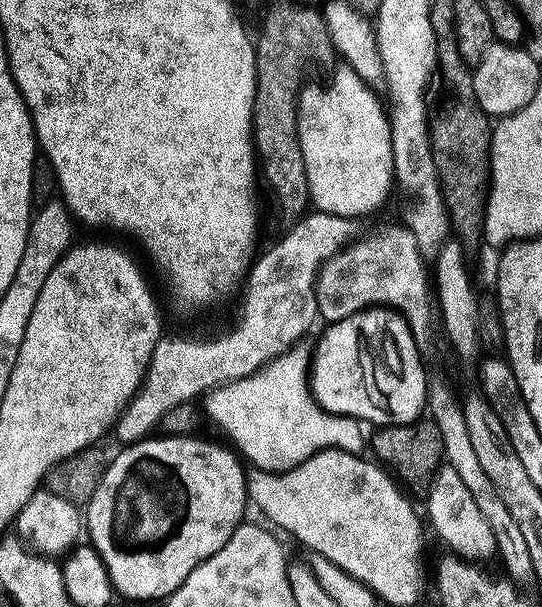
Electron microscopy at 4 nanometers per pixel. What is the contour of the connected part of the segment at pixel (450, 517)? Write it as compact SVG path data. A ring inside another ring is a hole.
M450 467L440 469L435 481L426 490L425 496L427 496L426 520L429 525L431 520L436 535L451 548L448 550L451 550L454 556L472 563L487 563L483 561L498 554L499 548L493 535L493 527L489 527L485 515L481 515L481 507L477 507L469 487L465 487L465 479L461 479L461 475L457 475L455 469Z

